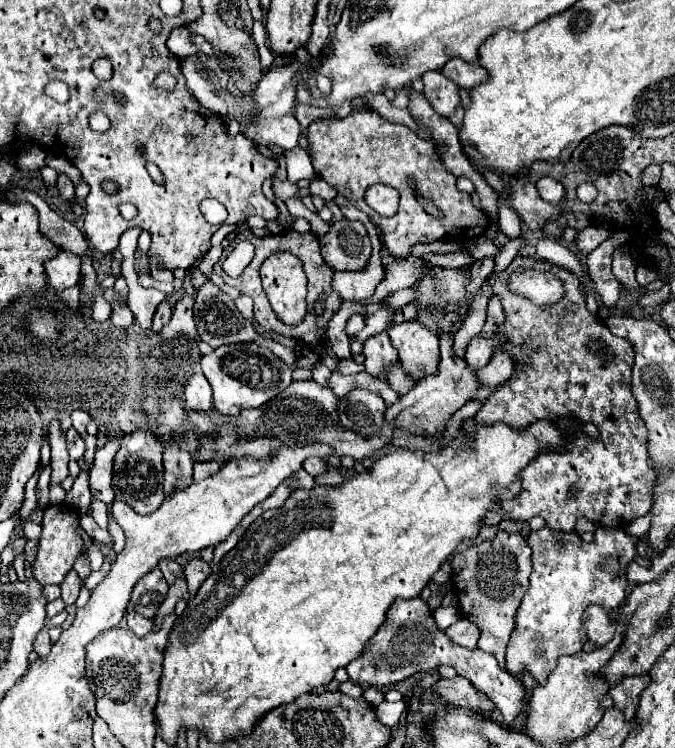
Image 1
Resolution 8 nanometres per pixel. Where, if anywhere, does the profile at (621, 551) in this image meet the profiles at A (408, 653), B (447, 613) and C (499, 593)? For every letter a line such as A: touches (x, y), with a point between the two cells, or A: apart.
A: touches (510, 674)
B: apart
C: touches (520, 602)

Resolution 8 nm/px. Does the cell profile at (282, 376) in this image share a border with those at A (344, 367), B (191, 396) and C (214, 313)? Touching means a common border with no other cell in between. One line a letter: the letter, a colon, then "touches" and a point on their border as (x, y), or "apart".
A: apart
B: touches (210, 387)
C: touches (259, 344)

